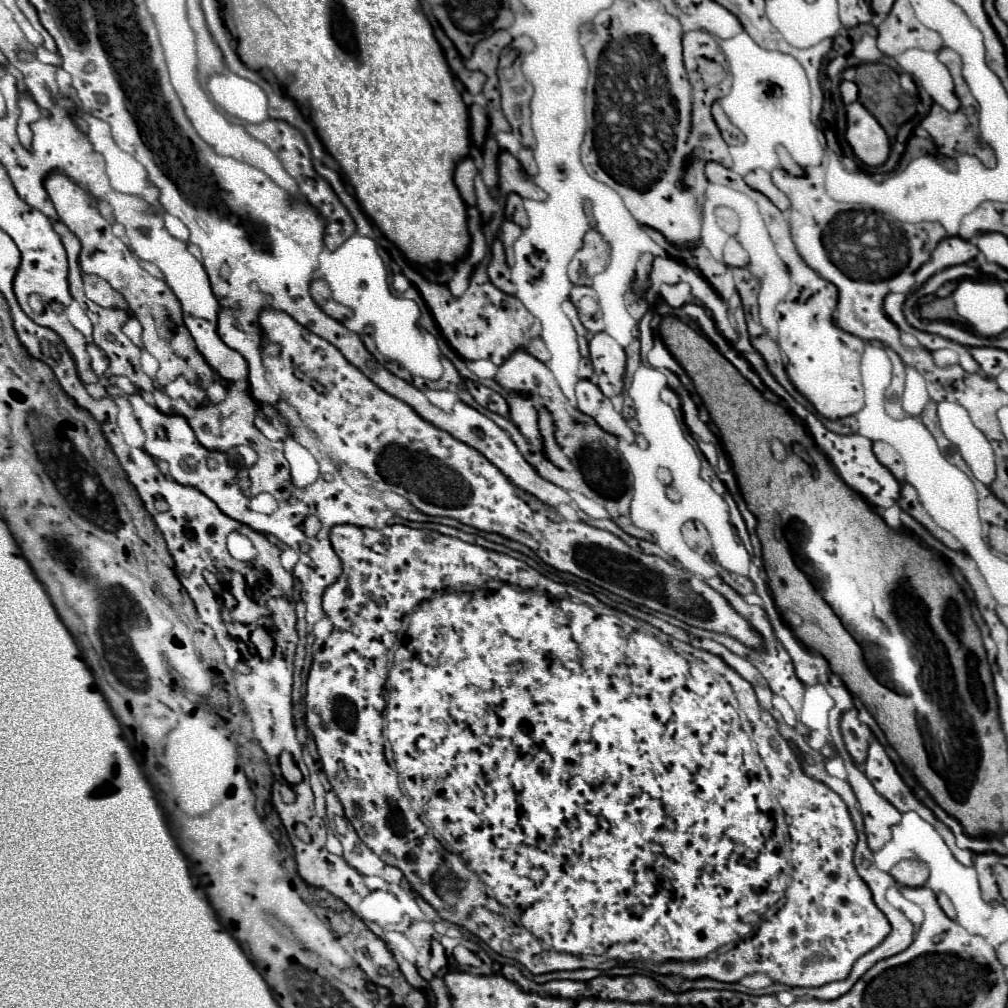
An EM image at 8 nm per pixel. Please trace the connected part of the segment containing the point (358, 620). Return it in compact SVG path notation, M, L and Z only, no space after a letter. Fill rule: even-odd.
M335 525L335 527L333 527L333 529L331 529L331 545L333 545L333 551L335 551L335 553L337 553L337 555L339 555L339 559L341 559L341 563L343 563L343 573L341 573L341 577L339 577L339 579L337 579L337 581L335 581L335 583L333 583L333 585L329 585L329 587L327 587L327 589L325 589L325 593L323 593L323 611L324 611L324 612L325 612L325 614L326 614L326 616L327 616L327 619L331 619L331 623L333 623L333 627L335 627L335 629L333 629L333 631L331 631L331 635L329 635L329 637L327 637L327 641L325 641L325 645L323 645L323 649L321 649L321 651L319 651L319 653L315 653L315 657L313 657L313 665L311 665L311 671L309 671L309 679L307 679L307 695L305 695L305 705L307 705L307 715L305 715L305 721L307 721L307 729L309 729L309 731L311 731L311 735L313 735L313 739L315 739L315 743L317 743L317 751L319 751L319 759L321 759L321 765L323 765L323 771L325 771L325 773L327 773L327 779L329 779L329 783L331 783L331 785L333 785L333 791L335 791L335 793L337 793L337 797L339 797L339 801L341 801L341 803L343 803L343 809L345 809L345 817L347 817L347 819L349 819L349 821L351 821L351 825L353 825L353 829L355 829L355 831L357 831L357 835L359 835L359 839L361 839L361 841L363 841L363 843L365 843L365 845L367 845L367 847L369 847L369 849L373 849L373 853L377 853L377 855L379 855L379 857L381 857L381 859L383 859L383 861L385 861L385 863L387 863L387 865L393 865L393 867L399 867L399 869L401 869L401 871L403 871L403 875L405 875L405 879L407 879L407 881L409 881L409 883L411 883L411 887L413 887L413 889L415 889L415 891L417 891L417 893L419 893L419 895L421 895L421 897L423 897L423 899L425 899L425 901L427 901L427 903L429 903L429 905L431 905L431 907L433 907L433 909L435 909L435 911L437 911L437 913L439 913L439 917L441 917L441 919L445 919L445 921L451 921L451 923L455 923L455 925L461 925L461 927L465 927L465 929L467 929L467 931L471 931L471 933L473 933L473 935L477 935L477 937L479 937L479 939L483 939L483 941L485 941L485 943L487 943L487 945L489 945L489 947L491 947L491 949L493 949L493 951L495 951L495 953L499 953L499 955L505 955L505 957L511 957L511 959L517 959L517 961L519 961L519 963L521 963L521 965L523 965L523 967L527 967L527 969L529 969L529 971L531 971L531 973L533 973L533 975L541 975L541 973L549 973L549 971L561 971L561 969L567 969L567 971L571 971L571 969L581 969L581 968L587 968L587 957L585 957L585 955L603 955L603 957L607 957L607 959L601 959L601 957L591 957L591 961L593 961L593 967L589 967L589 969L600 969L600 970L601 970L601 971L605 971L605 970L608 970L608 969L609 969L609 967L614 967L614 966L618 966L618 965L620 965L620 963L619 963L619 961L633 961L633 959L649 959L649 971L650 971L650 972L653 972L653 973L657 973L657 974L661 974L661 975L675 975L675 976L680 976L680 977L687 977L687 979L699 979L699 977L709 977L709 979L717 979L717 981L725 981L725 983L737 983L737 981L739 981L739 979L741 979L741 977L745 977L745 975L751 975L751 973L767 973L767 975L769 975L769 977L771 977L771 979L773 979L773 981L777 981L777 983L785 983L785 985L789 985L789 987L821 987L821 985L825 985L825 983L831 983L831 981L839 981L839 979L845 979L845 977L847 977L847 975L849 975L849 971L851 971L851 967L853 967L853 963L855 963L855 961L857 961L857 959L859 959L859 957L861 957L861 955L865 955L865 953L869 953L869 951L871 951L871 949L875 949L875 947L877 947L877 945L879 945L879 943L881 943L881 941L883 941L883 939L885 939L885 937L887 937L887 935L889 935L889 931L891 931L891 925L889 925L889 921L887 921L887 917L885 917L885 915L883 915L883 913L881 913L881 911L879 911L879 909L877 909L877 905L875 905L875 903L873 903L873 899L871 899L871 891L869 891L869 887L867 887L867 885L865 885L865 881L861 881L861 877L859 877L859 875L857 875L857 871L855 871L855 865L853 865L853 849L855 849L855 843L857 843L857 833L855 833L855 825L853 825L853 821L851 821L851 815L849 815L849 811L847 811L847 805L845 805L845 803L843 803L843 799L841 799L841 797L839 797L839 795L837 795L837 793L835 793L835 791L831 791L831 789L829 789L829 787L827 787L827 785L823 785L823 783L819 783L819 781L815 781L815 779L811 779L811 777L807 777L807 775L805 775L805 773L803 773L803 769L801 769L801 765L799 765L799 759L797 759L797 755L795 755L795 753L793 753L793 751L791 751L791 747L789 747L789 745L787 745L787 741L785 741L785 739L783 739L783 737L781 737L781 735L779 735L779 731L777 731L777 723L775 723L775 719L773 719L773 717L771 717L771 713L767 713L767 711L765 711L765 709L761 709L761 707L759 707L759 703L757 703L757 697L755 697L755 691L753 691L753 687L751 687L751 683L747 683L747 681L745 681L745 679L743 679L743 677L741 677L741 675L737 675L737 673L735 673L735 671L733 671L733 669L731 669L731 667L729 667L729 665L725 665L725 663L723 663L723 659L719 659L719 657L717 657L717 655L711 655L711 653L707 653L707 651L701 651L701 649L693 649L693 647L691 647L691 645L687 645L687 643L684 643L684 642L681 642L681 641L679 641L679 640L677 640L677 639L675 639L675 638L673 638L673 637L671 637L671 636L669 636L669 635L667 635L667 634L665 634L665 633L663 633L663 632L662 632L662 631L661 631L661 630L659 630L659 629L657 629L657 628L656 628L656 627L653 627L653 626L652 626L652 625L650 625L650 624L648 624L648 623L646 623L646 622L644 622L644 621L642 621L642 620L639 620L639 619L636 619L636 618L634 618L634 617L632 617L632 616L630 616L630 615L628 615L628 614L626 614L626 613L625 613L625 612L622 612L622 611L619 611L619 610L616 610L616 609L613 609L613 608L611 608L611 607L609 607L609 606L607 606L607 605L605 605L605 604L603 604L603 603L602 603L602 602L600 602L600 601L599 601L599 600L598 600L598 599L595 599L595 597L593 597L593 595L585 595L585 593L584 593L584 592L582 592L582 591L580 591L580 590L578 590L578 589L577 589L577 588L576 588L576 587L574 587L574 586L573 586L573 585L568 585L568 584L565 584L565 583L556 583L556 582L554 582L554 581L552 581L552 580L551 580L551 579L549 579L549 578L547 578L547 577L543 577L543 575L539 575L539 573L537 573L537 571L535 571L535 569L531 569L531 567L529 567L529 565L527 565L527 563L523 563L523 561L519 561L519 559L513 559L513 557L509 557L509 555L503 555L503 553L495 553L495 551L489 551L489 549L483 549L483 547L479 547L479 545L471 545L471 543L463 543L463 541L461 541L461 539L457 539L457 537L447 537L447 535L441 535L441 533L435 533L435 531L427 531L427 529L411 529L411 527L405 527L405 525L389 525L389 527L383 527L383 529L367 529L367 527L355 527L355 525ZM491 581L501 581L501 583L503 583L503 585L499 585L499 589L493 589L493 585L491 585ZM770 908L773 908L773 909L774 909L774 911L775 911L775 915L773 915L773 917L769 917L769 919L763 919L763 917L766 917L766 916L767 916L767 912L768 912L768 909L769 909L769 910L770 910ZM725 943L735 943L735 947L733 947L733 948L728 948L728 949L726 949L726 950L721 950L721 951L717 951L717 949L719 949L719 947L721 947L721 945L725 945ZM707 951L717 951L717 952L716 952L716 955L714 955L714 956L713 956L713 957L709 957L709 958L708 958L708 957L707 957L707 955L709 955L709 953L707 953Z

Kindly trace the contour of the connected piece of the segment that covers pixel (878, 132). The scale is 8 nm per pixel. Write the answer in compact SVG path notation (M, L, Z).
M853 81L841 83L841 97L847 111L845 137L853 153L871 167L883 165L889 155L889 139L877 119L859 103L857 85Z

